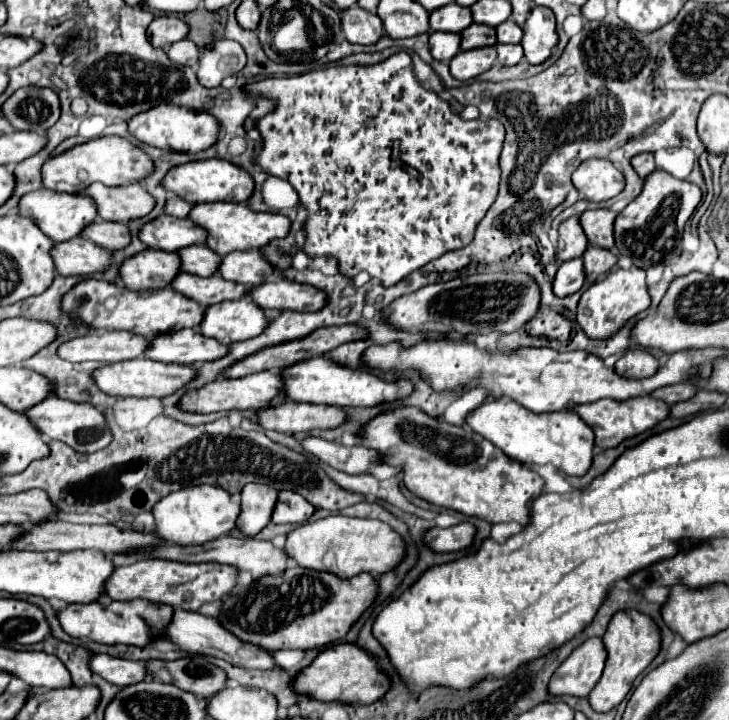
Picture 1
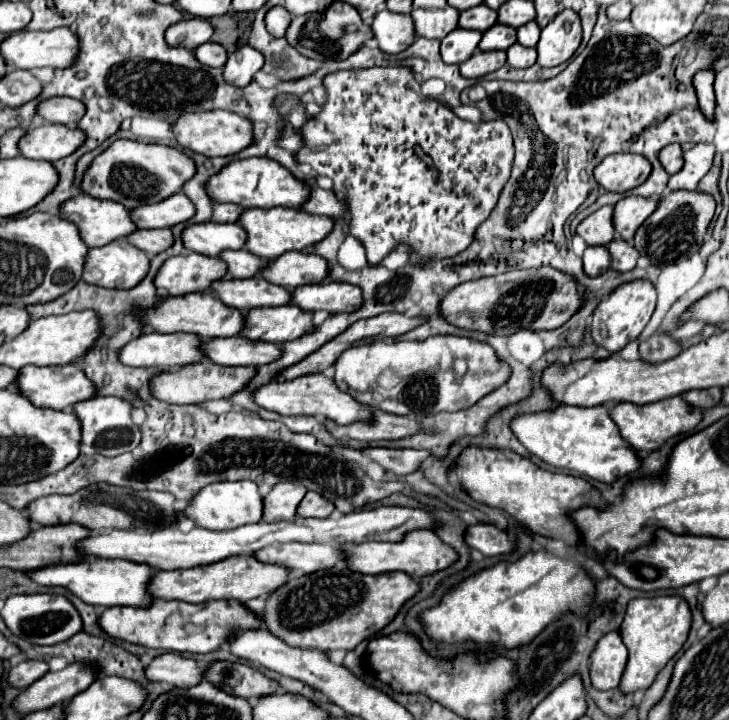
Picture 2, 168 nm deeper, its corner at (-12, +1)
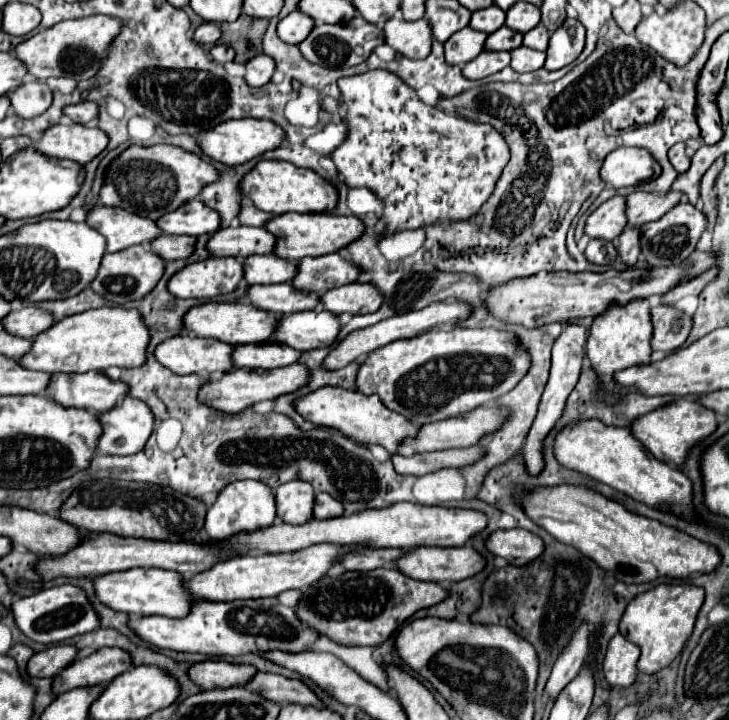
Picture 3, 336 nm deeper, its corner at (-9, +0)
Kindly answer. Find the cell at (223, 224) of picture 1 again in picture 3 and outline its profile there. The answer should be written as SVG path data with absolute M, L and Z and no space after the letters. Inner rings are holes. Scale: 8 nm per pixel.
M283 213L265 223L265 229L277 237L273 253L287 261L299 261L303 257L319 257L343 249L363 233L363 223L355 215L331 215L331 213Z

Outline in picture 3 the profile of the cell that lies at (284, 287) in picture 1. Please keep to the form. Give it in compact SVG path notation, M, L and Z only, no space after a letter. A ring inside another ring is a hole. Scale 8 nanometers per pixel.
M349 283L321 295L321 307L331 313L365 315L377 311L381 301L381 295L369 283Z

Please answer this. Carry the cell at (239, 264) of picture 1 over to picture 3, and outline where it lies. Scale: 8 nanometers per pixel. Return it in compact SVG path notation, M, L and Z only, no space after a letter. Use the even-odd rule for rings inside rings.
M331 253L325 257L305 257L297 263L297 277L291 285L301 291L325 293L333 287L347 285L359 275L357 267L347 263L341 253Z

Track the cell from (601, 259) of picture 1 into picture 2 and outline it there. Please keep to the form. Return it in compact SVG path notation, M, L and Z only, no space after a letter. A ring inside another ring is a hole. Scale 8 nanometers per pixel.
M614 240L610 246L610 256L612 256L612 268L620 270L620 272L628 272L636 266L638 260L638 250L630 244L624 244L624 240Z

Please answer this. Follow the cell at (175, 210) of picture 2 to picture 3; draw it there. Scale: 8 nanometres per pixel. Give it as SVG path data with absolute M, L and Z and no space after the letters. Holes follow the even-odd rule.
M193 199L181 205L181 209L159 217L157 227L161 227L161 231L169 235L209 235L219 229L219 215L213 209L205 207L199 199Z

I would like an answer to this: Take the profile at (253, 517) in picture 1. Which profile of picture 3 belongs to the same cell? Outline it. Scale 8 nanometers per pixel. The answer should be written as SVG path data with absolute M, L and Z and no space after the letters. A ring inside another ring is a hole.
M289 481L275 489L277 517L285 523L305 523L313 513L315 491L307 481Z

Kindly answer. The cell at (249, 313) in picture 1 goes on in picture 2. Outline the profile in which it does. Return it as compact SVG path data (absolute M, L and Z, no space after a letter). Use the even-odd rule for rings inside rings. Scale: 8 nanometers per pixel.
M294 304L278 308L254 308L246 312L248 328L240 336L250 340L264 340L284 344L296 340L308 332L314 332L312 312L306 312Z

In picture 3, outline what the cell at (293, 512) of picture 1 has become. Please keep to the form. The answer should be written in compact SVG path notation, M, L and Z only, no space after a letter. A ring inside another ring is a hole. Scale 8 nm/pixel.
M317 493L315 495L315 507L313 507L313 517L317 519L331 519L343 515L343 505L335 501L327 493Z

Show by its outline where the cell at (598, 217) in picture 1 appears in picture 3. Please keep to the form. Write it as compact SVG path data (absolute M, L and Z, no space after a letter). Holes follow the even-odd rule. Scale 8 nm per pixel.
M667 191L667 193L631 193L627 195L627 223L631 227L641 227L649 221L661 219L669 209L673 209L683 193Z

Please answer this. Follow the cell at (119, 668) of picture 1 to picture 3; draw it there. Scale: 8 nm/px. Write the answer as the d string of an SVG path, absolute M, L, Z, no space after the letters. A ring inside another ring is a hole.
M201 661L189 665L189 679L201 689L217 689L247 683L257 669L251 665L233 665L225 661Z

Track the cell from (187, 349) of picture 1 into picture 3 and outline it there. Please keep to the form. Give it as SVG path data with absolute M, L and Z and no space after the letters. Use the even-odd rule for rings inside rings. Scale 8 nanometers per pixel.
M265 343L265 345L235 345L233 347L233 365L247 367L247 369L275 369L293 365L299 359L301 351L279 345L279 343Z

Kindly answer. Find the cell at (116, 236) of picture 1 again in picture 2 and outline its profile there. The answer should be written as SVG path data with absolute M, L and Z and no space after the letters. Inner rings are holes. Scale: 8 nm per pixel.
M138 230L136 234L132 234L126 240L132 240L132 244L136 244L140 250L148 252L150 258L168 250L174 244L172 230Z

